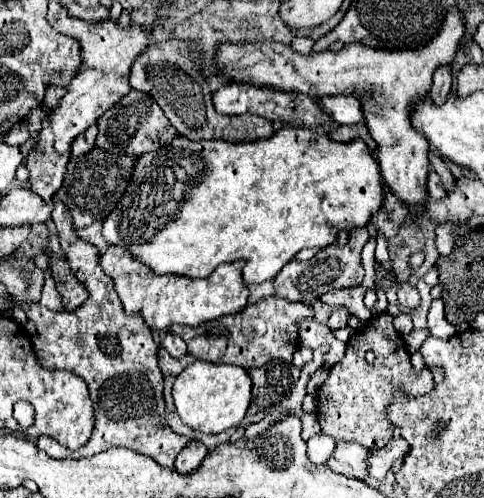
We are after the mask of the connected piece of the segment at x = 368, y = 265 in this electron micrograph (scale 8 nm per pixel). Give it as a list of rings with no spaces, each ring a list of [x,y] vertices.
[[[371,236],[369,238],[369,242],[365,244],[365,248],[363,248],[363,266],[365,266],[365,284],[367,286],[375,286],[373,284],[373,262],[375,262],[375,236]]]

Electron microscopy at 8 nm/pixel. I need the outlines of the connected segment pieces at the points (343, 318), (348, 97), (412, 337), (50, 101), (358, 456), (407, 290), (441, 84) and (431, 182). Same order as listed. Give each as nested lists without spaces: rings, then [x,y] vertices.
[[[337,306],[335,310],[333,310],[333,314],[331,314],[331,318],[329,318],[329,328],[333,328],[333,330],[337,330],[337,328],[345,328],[347,326],[347,320],[349,320],[349,310],[345,310],[345,306]]]
[[[339,94],[339,96],[325,96],[319,100],[321,108],[331,114],[337,124],[359,124],[363,122],[361,102],[353,98],[353,94]]]
[[[413,330],[413,332],[409,332],[409,334],[407,334],[407,338],[405,338],[409,354],[415,354],[415,352],[419,350],[421,342],[423,342],[427,336],[429,336],[429,332],[427,332],[427,330]]]
[[[47,86],[43,106],[45,106],[45,108],[55,108],[55,106],[59,104],[61,96],[63,96],[63,88],[61,88],[61,86]]]
[[[337,442],[335,454],[327,466],[343,476],[365,482],[369,478],[369,450],[355,442]]]
[[[407,282],[399,284],[397,296],[399,296],[399,302],[401,302],[405,308],[409,308],[409,310],[413,310],[415,306],[419,306],[419,294],[417,294],[417,290],[415,290],[413,286],[409,286]]]
[[[439,66],[433,74],[433,86],[431,86],[431,100],[433,104],[443,104],[447,100],[447,94],[451,90],[451,66]]]
[[[433,170],[428,174],[427,190],[429,197],[433,200],[440,200],[447,194],[445,188],[443,188],[443,184],[441,184],[440,176],[437,176],[437,173]]]

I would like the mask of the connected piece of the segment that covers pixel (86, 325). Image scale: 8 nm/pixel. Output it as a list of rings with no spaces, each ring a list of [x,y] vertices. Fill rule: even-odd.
[[[55,202],[51,219],[59,232],[65,260],[73,276],[89,292],[89,298],[75,312],[53,312],[41,308],[41,304],[21,308],[37,326],[37,336],[33,336],[31,342],[39,366],[47,370],[69,370],[87,382],[95,410],[95,428],[81,450],[69,450],[49,436],[38,438],[37,448],[51,458],[91,458],[93,454],[121,446],[145,454],[173,470],[177,454],[191,438],[175,434],[165,420],[163,376],[157,364],[157,344],[153,342],[151,330],[139,316],[133,318],[123,312],[121,300],[113,290],[113,280],[99,266],[97,248],[77,238],[69,212],[61,202]]]

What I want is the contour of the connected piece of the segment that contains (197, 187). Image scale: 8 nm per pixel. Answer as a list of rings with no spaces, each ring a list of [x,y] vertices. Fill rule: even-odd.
[[[291,126],[277,130],[273,138],[237,144],[193,142],[177,136],[161,150],[139,158],[123,198],[103,222],[103,238],[107,244],[125,248],[155,274],[205,278],[219,264],[245,260],[243,282],[249,286],[275,278],[299,250],[329,246],[341,228],[365,226],[381,202],[383,180],[379,164],[359,138],[341,144],[323,132]]]

